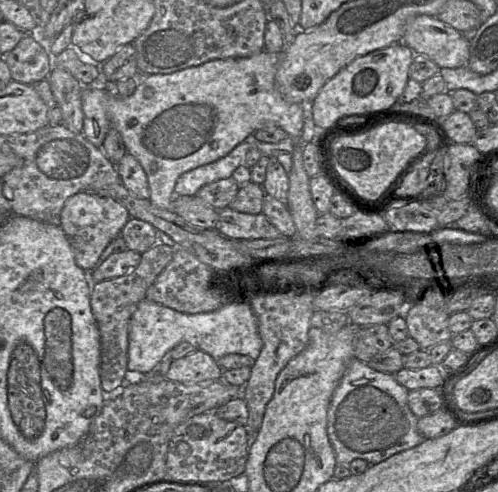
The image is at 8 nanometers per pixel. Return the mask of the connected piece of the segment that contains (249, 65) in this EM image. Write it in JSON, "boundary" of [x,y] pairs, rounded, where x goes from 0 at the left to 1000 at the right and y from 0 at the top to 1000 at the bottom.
{"boundary":[[[528,102],[504,116],[424,122],[343,150],[279,150],[269,189],[249,199],[215,175],[169,175],[163,191],[169,232],[165,270],[187,295],[205,301],[217,266],[233,262],[255,309],[279,327],[295,356],[303,413],[323,425],[341,425],[351,398],[351,374],[365,354],[458,315],[478,293],[508,278],[508,270],[520,262],[562,258],[590,285],[574,417],[594,459],[596,478],[616,490],[633,488],[641,482],[635,465],[641,433],[627,404],[622,360],[608,331],[608,303],[616,293],[606,289],[610,230],[604,211],[572,205],[554,177],[552,152],[562,112]]]}

